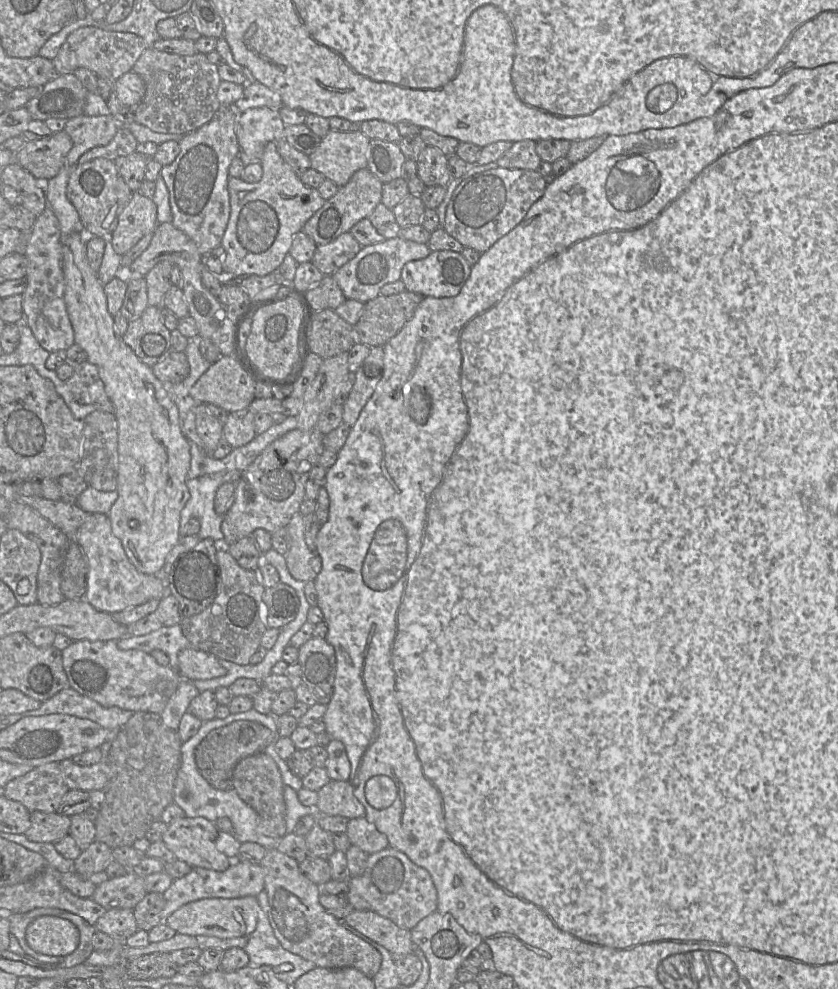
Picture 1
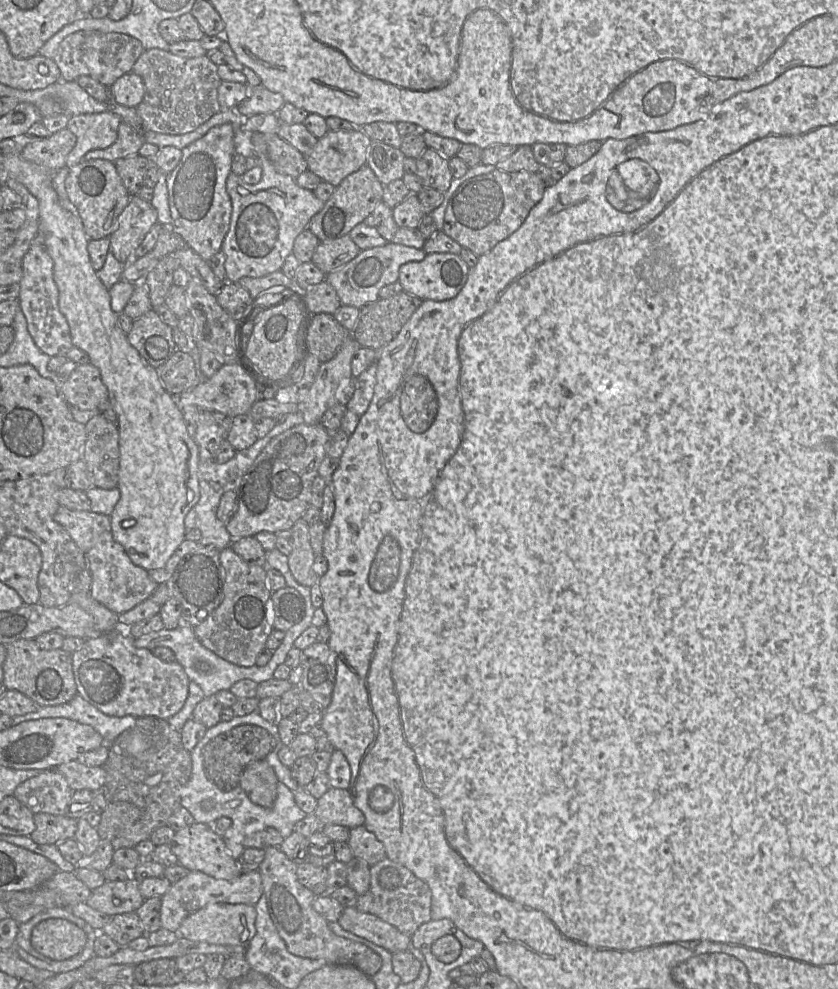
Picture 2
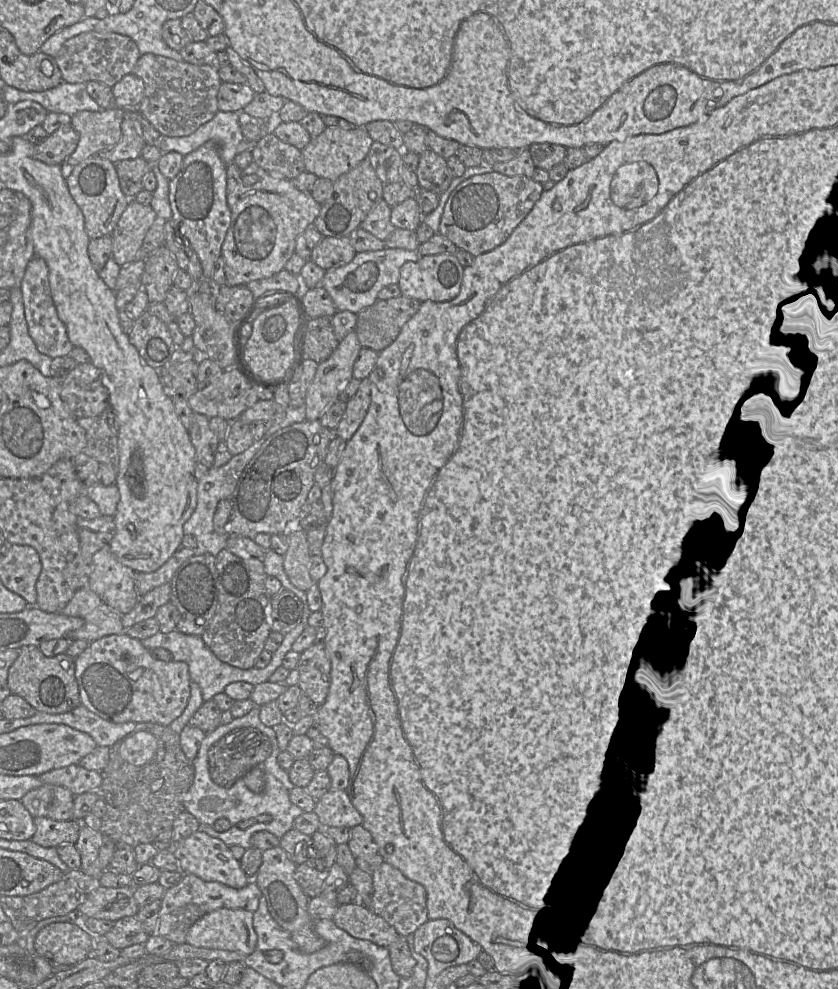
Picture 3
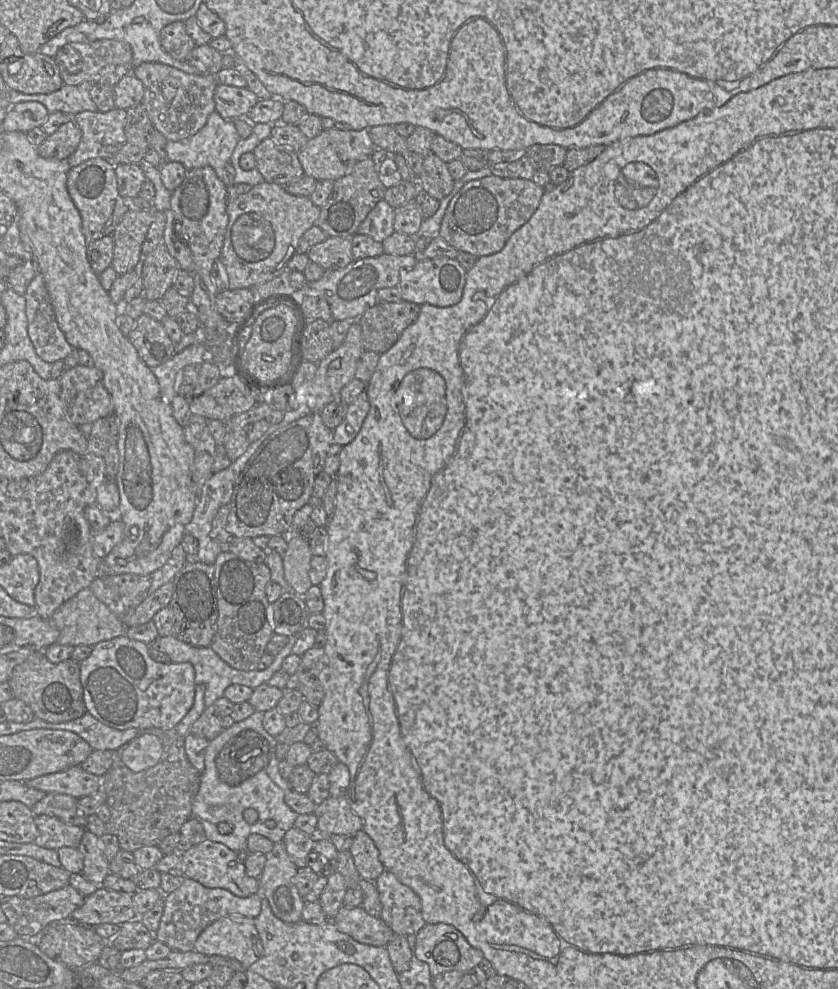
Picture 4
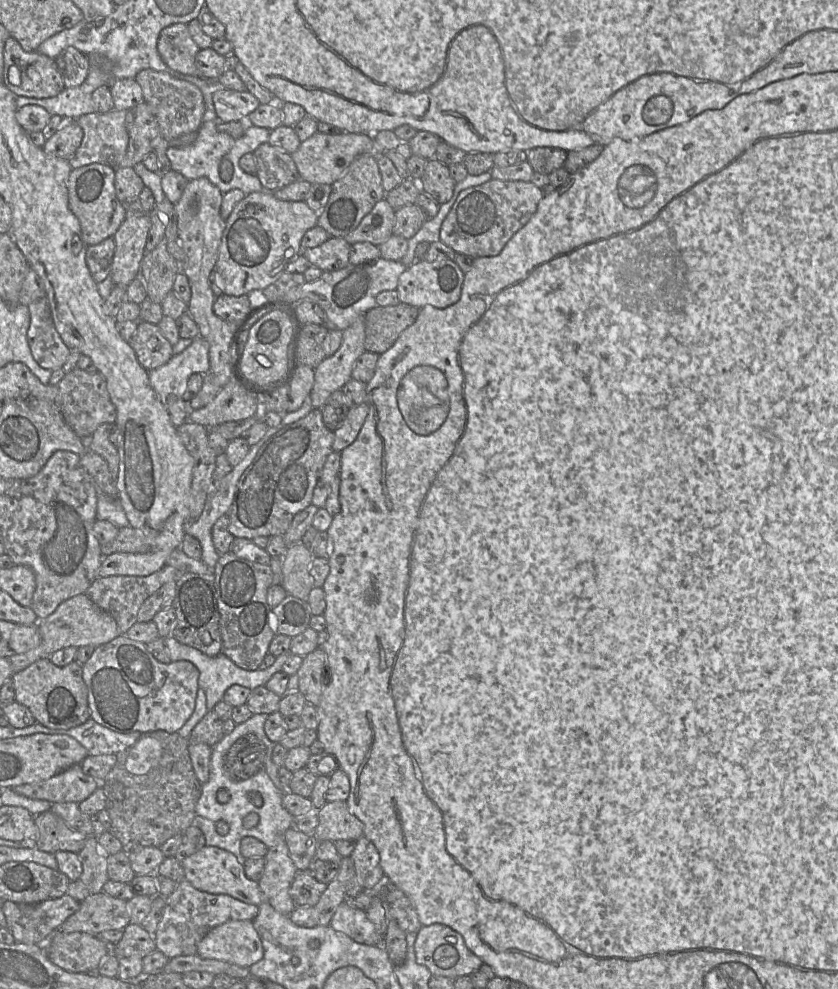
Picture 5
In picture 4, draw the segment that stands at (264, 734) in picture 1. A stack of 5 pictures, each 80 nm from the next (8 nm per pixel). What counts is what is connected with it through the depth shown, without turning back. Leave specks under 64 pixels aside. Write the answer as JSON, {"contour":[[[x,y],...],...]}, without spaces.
{"contour":[[[243,730],[230,738],[215,759],[220,780],[230,786],[265,770],[269,761],[269,743],[254,730]]]}

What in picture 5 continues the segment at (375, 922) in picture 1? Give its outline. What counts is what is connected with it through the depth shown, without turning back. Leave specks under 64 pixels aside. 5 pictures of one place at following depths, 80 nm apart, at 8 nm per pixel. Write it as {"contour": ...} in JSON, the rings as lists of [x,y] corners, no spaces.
{"contour":[[[347,900],[337,908],[330,926],[345,933],[357,943],[383,946],[383,938],[377,933],[367,913],[352,906]]]}

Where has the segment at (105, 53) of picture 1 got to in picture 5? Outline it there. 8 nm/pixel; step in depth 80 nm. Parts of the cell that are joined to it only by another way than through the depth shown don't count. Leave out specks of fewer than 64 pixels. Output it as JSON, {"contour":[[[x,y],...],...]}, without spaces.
{"contour":[[[75,47],[65,48],[55,63],[63,78],[65,88],[81,85],[88,76],[90,66],[99,67],[104,73],[112,72],[112,63],[103,55],[85,55]]]}

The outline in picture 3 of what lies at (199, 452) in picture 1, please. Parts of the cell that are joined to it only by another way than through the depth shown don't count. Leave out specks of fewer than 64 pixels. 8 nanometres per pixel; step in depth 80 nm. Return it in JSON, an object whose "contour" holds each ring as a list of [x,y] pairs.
{"contour":[[[300,406],[297,408],[287,408],[285,411],[284,420],[279,425],[271,425],[265,432],[261,439],[254,441],[253,444],[244,452],[232,456],[232,458],[221,467],[211,467],[205,473],[198,475],[198,488],[197,488],[197,505],[190,516],[190,518],[183,525],[184,534],[193,535],[196,538],[197,546],[195,548],[195,554],[211,554],[217,556],[217,554],[226,548],[228,535],[219,534],[214,530],[213,518],[218,505],[218,502],[222,499],[229,499],[233,494],[238,480],[254,454],[264,444],[264,442],[278,430],[285,428],[293,423],[298,423],[306,420],[305,407]]]}

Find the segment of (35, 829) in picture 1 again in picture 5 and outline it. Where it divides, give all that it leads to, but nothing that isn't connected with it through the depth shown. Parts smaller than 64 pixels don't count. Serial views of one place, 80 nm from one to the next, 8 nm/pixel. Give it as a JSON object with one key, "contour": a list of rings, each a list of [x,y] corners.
{"contour":[[[50,810],[34,816],[38,828],[36,847],[55,854],[59,851],[79,853],[87,838],[83,833],[69,827],[65,821]]]}

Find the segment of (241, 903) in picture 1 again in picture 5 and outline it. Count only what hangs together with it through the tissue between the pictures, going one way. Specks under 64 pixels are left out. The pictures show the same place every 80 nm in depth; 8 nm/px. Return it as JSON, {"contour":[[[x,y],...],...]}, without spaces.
{"contour":[[[228,921],[213,927],[201,939],[197,954],[250,967],[263,958],[264,949],[253,921]]]}

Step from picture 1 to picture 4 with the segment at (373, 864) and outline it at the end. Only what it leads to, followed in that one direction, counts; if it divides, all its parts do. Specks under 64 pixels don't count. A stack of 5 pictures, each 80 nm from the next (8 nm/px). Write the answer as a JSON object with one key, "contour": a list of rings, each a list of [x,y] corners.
{"contour":[[[386,870],[375,883],[382,904],[380,919],[395,934],[407,937],[425,926],[421,899],[413,889]]]}

